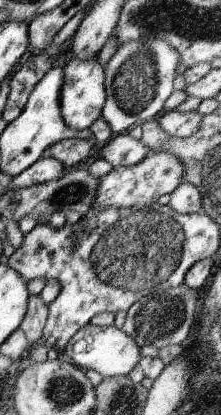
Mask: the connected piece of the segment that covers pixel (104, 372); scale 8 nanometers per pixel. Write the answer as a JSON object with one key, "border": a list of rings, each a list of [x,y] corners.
{"border":[[[88,323],[76,335],[73,335],[68,348],[63,351],[61,356],[81,371],[91,369],[102,378],[119,378],[127,376],[129,371],[136,367],[140,359],[139,354],[140,349],[123,329],[117,329],[114,326],[99,328]]]}

